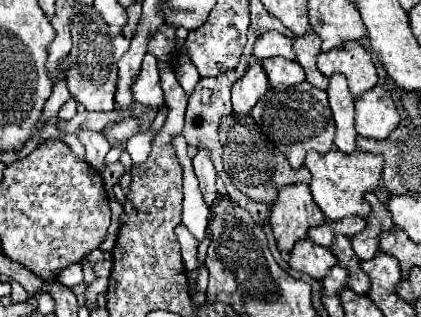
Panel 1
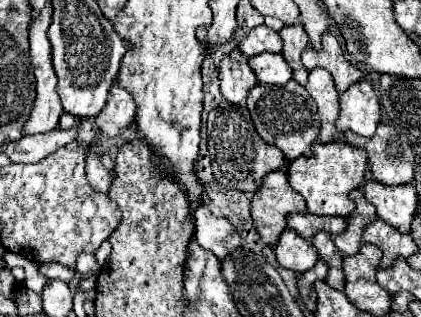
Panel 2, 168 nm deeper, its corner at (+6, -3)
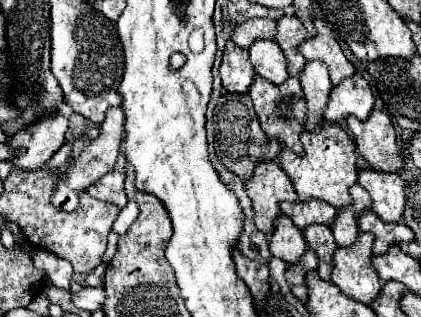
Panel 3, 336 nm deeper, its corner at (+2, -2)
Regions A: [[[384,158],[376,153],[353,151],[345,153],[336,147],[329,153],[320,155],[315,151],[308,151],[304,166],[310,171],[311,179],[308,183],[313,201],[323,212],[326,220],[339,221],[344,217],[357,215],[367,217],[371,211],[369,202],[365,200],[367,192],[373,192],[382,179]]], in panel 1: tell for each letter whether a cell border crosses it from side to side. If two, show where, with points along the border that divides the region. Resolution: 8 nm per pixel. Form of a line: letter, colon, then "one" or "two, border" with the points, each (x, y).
A: one

